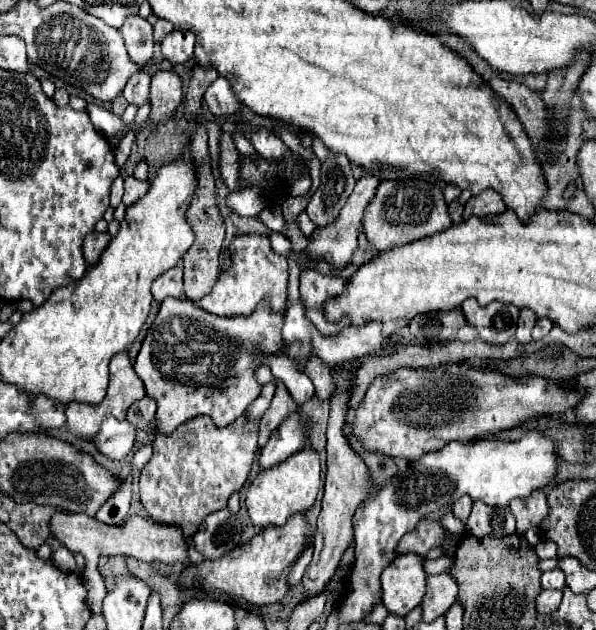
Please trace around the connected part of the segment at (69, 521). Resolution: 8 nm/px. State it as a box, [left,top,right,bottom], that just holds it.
[52,514,186,614]

